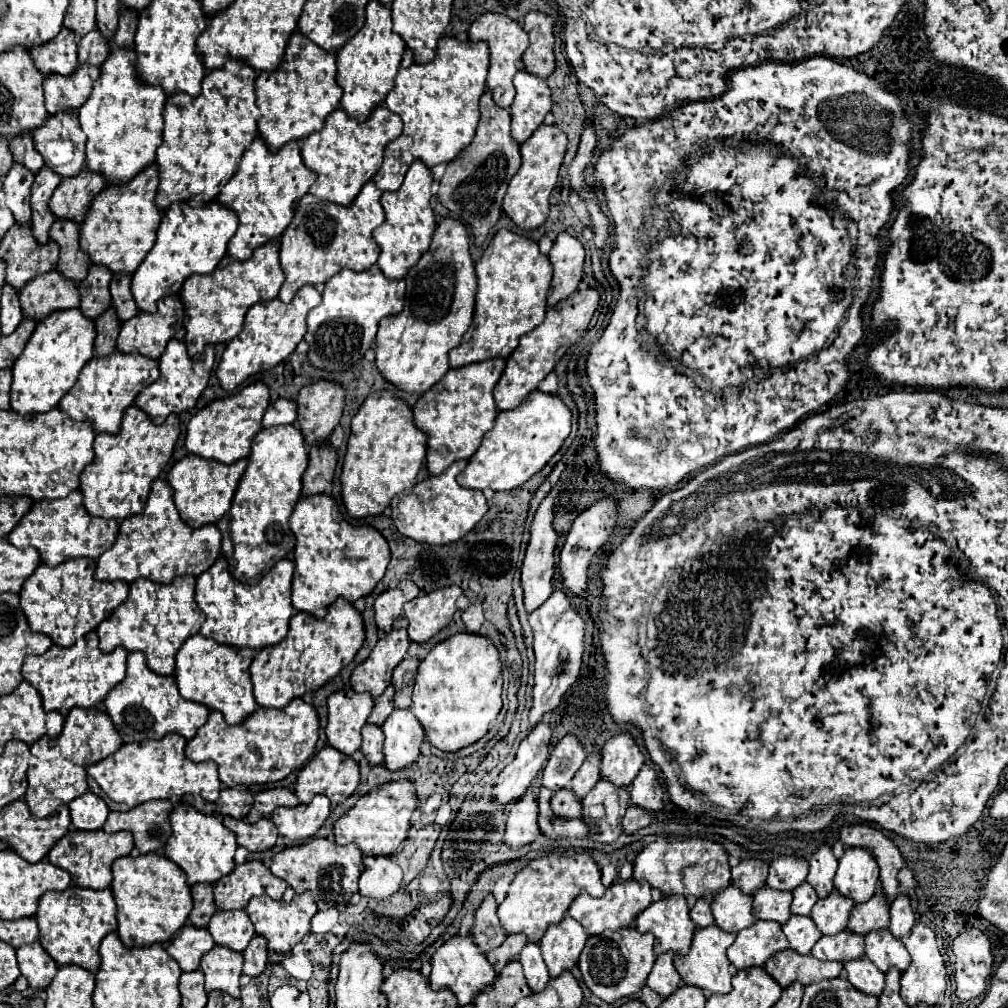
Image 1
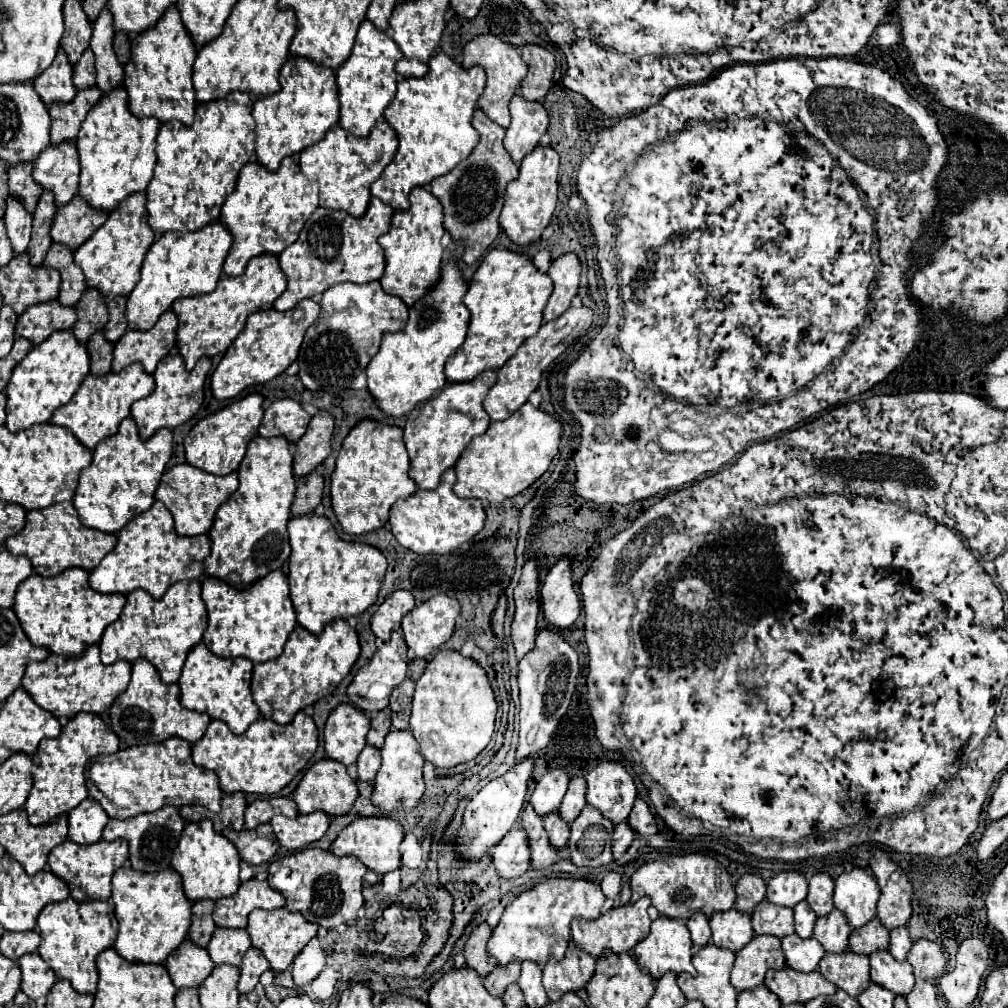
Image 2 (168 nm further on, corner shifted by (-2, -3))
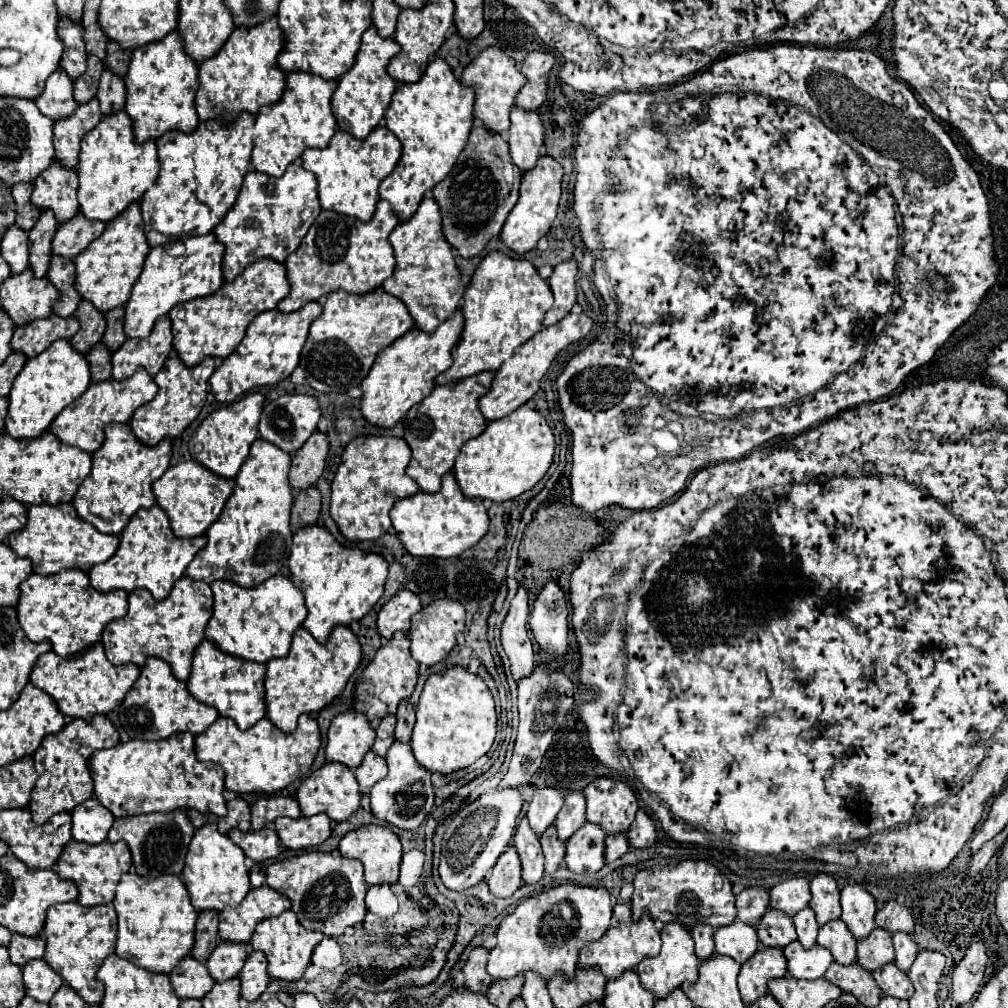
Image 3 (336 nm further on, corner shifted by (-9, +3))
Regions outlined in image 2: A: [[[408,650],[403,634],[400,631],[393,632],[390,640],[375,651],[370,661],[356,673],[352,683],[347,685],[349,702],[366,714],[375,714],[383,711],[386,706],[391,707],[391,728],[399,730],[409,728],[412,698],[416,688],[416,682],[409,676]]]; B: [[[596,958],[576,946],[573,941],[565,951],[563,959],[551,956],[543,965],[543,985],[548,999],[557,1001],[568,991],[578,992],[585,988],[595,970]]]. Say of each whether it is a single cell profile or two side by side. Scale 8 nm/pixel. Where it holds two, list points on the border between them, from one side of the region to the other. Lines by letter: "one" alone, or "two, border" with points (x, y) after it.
A: two, border (408, 676), (389, 694), (389, 705)
B: one

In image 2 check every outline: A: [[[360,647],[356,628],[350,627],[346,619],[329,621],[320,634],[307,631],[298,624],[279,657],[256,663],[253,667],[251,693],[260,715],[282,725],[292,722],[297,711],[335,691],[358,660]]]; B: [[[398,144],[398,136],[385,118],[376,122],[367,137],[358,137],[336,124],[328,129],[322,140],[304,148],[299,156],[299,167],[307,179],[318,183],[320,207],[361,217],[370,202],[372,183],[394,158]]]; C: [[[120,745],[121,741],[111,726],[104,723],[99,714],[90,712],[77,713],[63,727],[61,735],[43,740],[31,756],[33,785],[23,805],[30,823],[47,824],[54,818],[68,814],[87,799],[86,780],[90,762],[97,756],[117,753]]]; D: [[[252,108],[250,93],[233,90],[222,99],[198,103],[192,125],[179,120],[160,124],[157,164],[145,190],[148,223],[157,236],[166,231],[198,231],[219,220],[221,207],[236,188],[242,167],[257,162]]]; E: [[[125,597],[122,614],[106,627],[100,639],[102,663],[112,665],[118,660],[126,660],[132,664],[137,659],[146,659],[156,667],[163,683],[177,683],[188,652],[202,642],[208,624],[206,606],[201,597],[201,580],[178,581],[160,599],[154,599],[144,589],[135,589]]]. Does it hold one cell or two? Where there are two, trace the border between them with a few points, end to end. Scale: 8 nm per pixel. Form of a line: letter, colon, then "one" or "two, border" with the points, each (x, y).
A: one
B: one
C: one
D: one
E: one

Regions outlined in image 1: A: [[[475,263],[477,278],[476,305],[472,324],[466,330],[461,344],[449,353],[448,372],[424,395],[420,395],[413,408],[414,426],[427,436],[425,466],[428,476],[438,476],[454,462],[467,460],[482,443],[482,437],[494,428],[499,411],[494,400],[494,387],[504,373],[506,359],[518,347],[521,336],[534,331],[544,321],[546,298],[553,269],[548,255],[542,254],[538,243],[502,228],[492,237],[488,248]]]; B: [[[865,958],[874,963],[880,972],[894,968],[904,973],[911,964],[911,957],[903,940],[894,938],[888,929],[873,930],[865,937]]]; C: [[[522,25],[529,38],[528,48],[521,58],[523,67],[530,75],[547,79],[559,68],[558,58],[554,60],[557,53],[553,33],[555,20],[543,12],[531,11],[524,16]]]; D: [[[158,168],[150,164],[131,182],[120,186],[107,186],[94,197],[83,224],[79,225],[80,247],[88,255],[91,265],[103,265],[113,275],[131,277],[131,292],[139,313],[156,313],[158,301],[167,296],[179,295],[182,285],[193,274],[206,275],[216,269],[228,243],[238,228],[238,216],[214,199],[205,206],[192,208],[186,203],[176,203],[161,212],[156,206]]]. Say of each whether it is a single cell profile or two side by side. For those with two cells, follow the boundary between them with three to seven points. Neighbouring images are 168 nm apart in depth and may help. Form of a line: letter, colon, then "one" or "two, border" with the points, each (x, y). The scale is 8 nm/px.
A: two, border (505, 359), (493, 357), (450, 369)
B: one
C: one
D: two, border (162, 212), (155, 240), (131, 277)

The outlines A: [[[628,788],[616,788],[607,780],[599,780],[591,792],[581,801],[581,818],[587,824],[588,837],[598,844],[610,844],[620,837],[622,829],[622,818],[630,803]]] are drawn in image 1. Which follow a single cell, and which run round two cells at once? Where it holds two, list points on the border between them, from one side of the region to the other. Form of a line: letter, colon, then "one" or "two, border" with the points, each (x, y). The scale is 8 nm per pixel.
A: one

